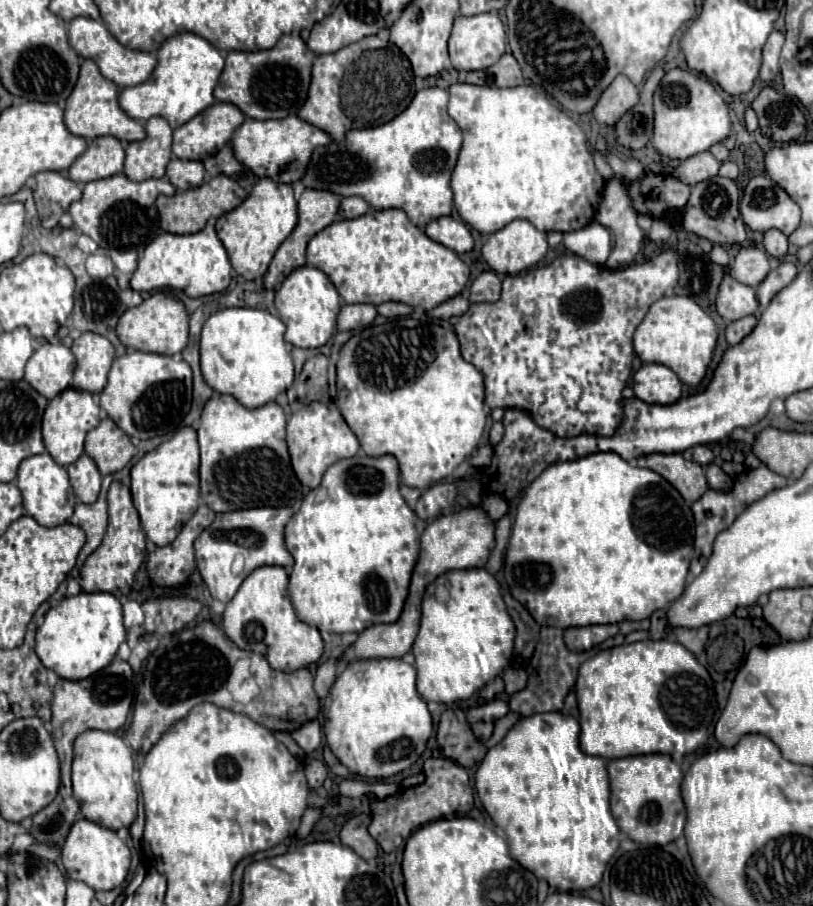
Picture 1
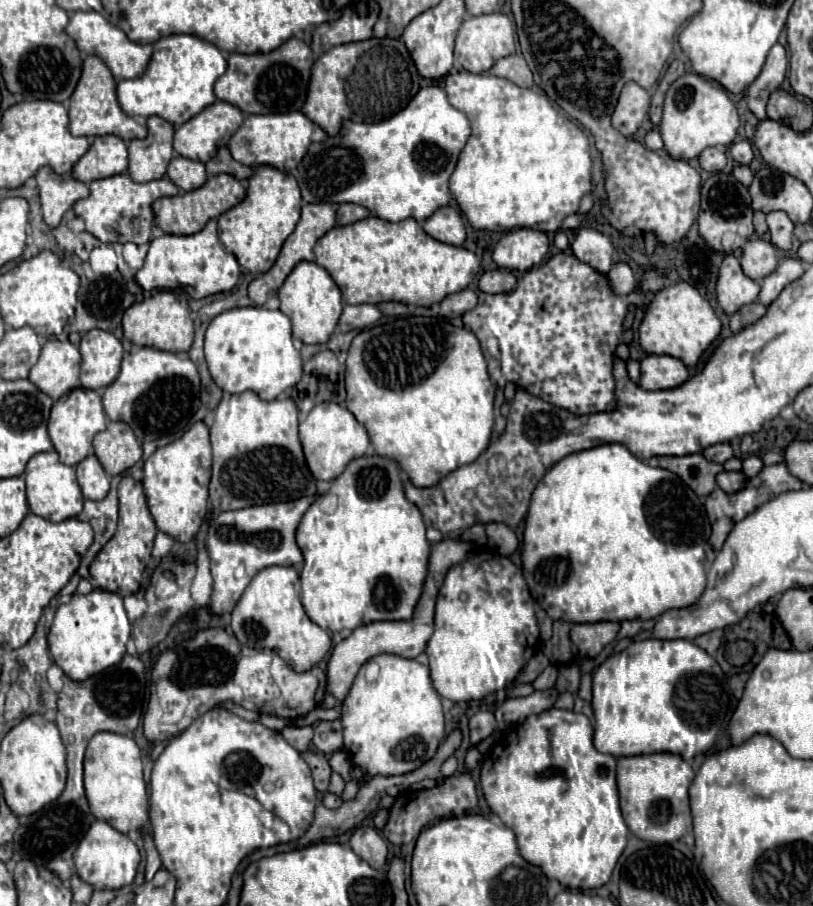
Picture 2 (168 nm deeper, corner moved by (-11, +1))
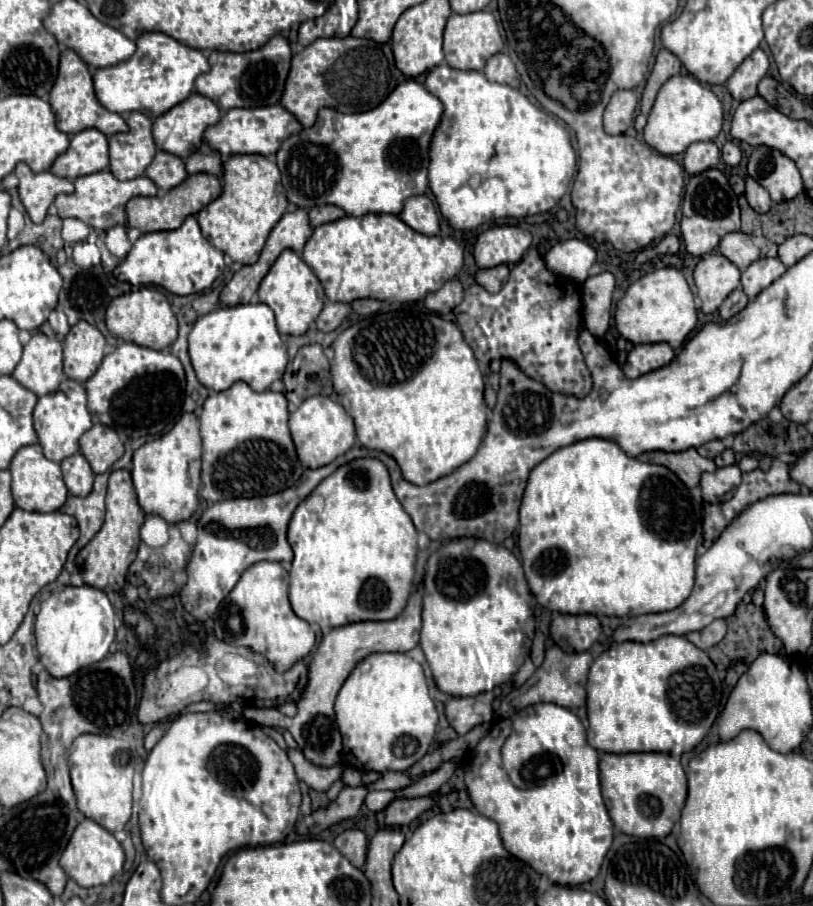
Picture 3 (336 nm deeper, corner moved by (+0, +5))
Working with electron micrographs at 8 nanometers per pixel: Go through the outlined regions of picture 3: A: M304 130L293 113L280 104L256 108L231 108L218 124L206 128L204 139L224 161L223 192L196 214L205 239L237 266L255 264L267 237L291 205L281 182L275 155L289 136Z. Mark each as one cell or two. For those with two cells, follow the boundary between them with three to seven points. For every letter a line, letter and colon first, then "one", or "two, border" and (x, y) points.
A: two, border (274, 158), (257, 153), (242, 153), (231, 155), (224, 161)

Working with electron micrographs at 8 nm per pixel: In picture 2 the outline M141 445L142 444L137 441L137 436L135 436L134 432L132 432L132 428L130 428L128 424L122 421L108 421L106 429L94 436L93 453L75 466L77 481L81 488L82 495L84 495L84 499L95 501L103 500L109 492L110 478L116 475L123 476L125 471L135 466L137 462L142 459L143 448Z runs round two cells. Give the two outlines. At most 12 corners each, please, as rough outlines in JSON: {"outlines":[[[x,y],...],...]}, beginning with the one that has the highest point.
{"outlines":[[[108,421],[93,453],[111,478],[142,459],[128,424]],[[94,453],[75,466],[84,499],[100,501],[111,479]]]}

